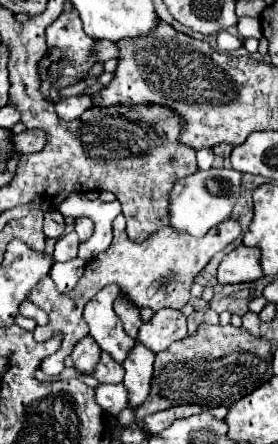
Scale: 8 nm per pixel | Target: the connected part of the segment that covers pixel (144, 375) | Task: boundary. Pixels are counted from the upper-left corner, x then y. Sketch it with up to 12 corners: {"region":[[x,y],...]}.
{"region":[[136,340],[122,362],[130,406],[122,426],[136,422],[132,410],[148,396],[156,354]]}

